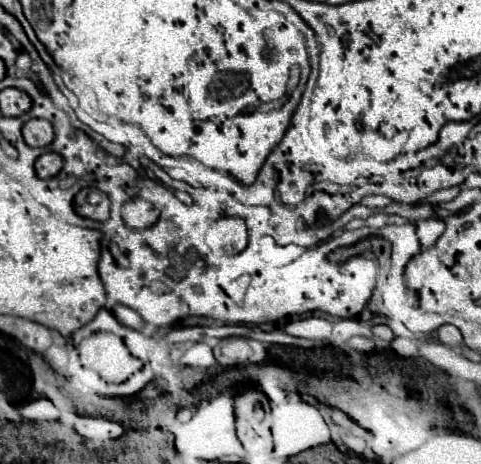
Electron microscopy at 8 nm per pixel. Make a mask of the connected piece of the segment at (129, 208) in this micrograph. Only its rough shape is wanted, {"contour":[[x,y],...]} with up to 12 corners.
{"contour":[[143,198],[123,206],[129,228],[149,228],[159,220],[159,210]]}

